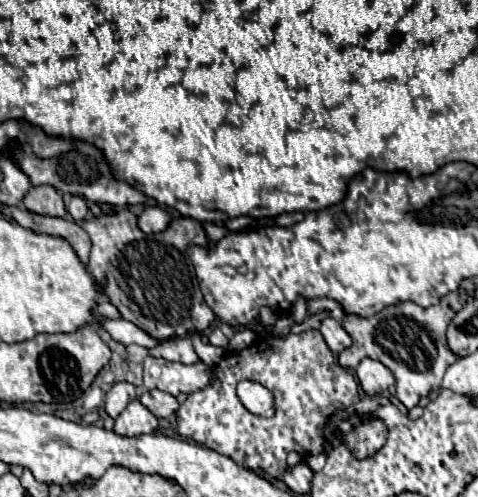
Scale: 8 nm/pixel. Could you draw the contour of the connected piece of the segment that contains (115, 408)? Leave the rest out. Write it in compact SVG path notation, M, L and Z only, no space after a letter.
M126 381L114 383L110 387L110 391L106 393L106 407L104 409L106 409L106 413L112 419L116 419L126 409L126 405L130 401L136 401L136 399L138 399L138 395L136 395L136 387L134 385L130 385Z

